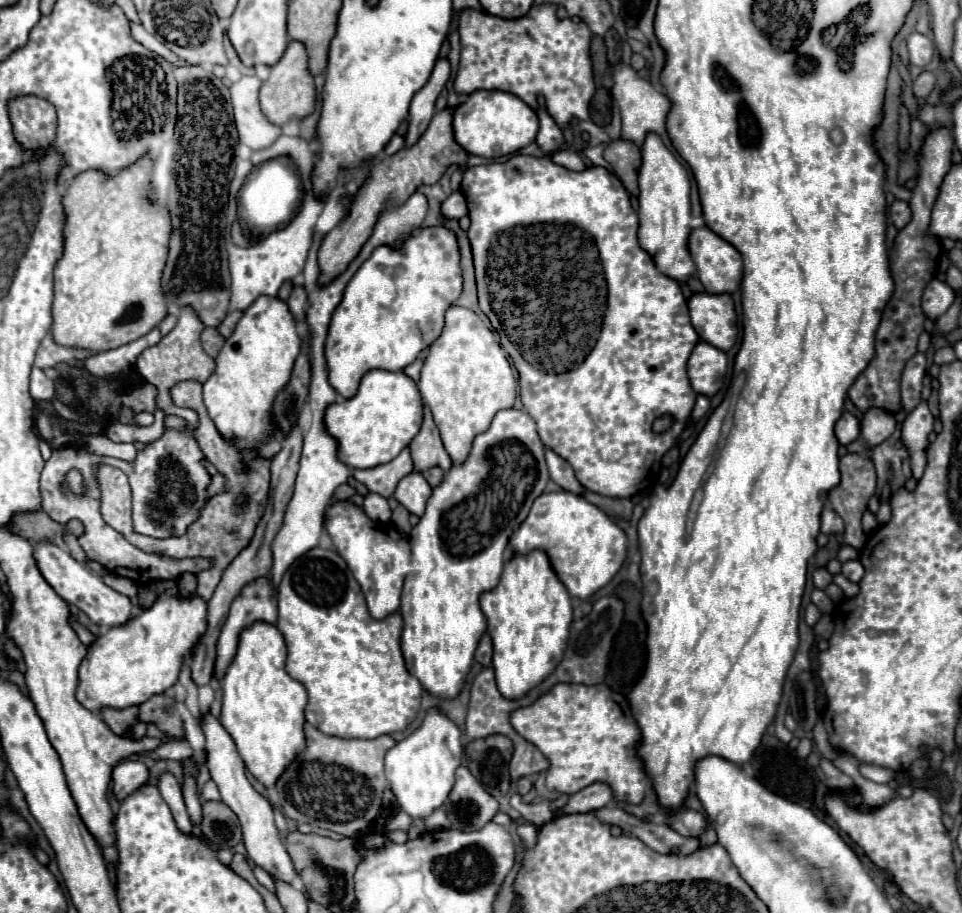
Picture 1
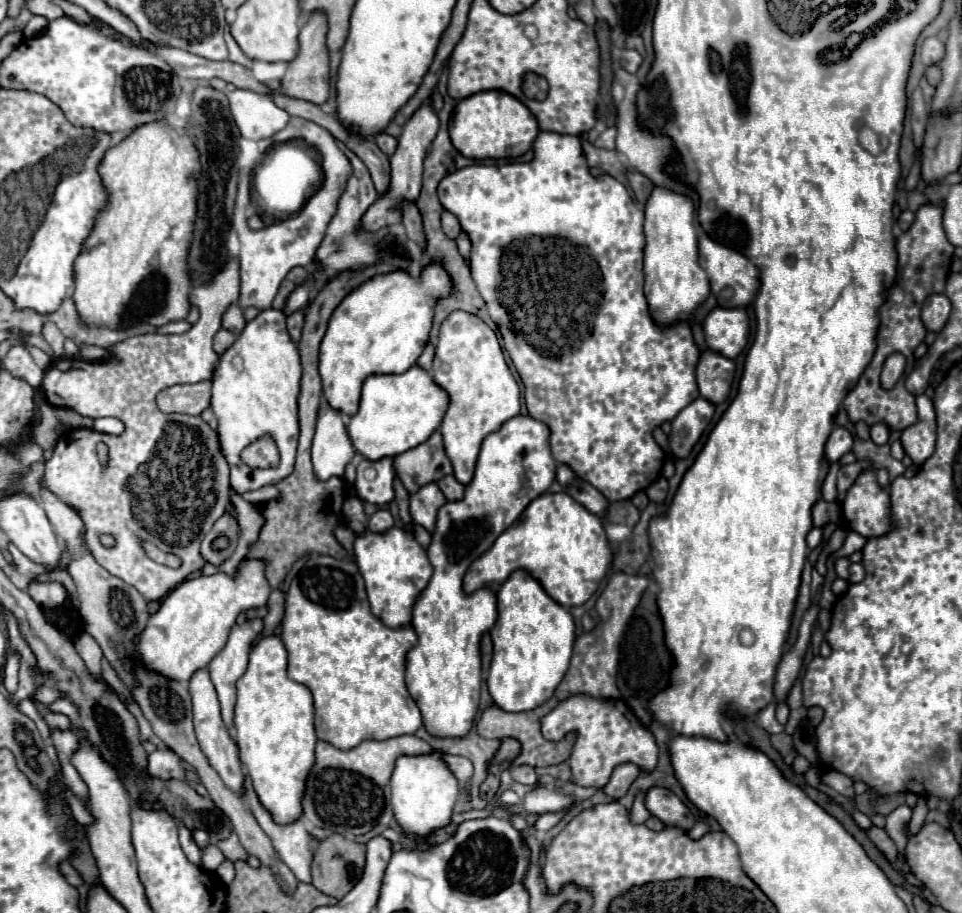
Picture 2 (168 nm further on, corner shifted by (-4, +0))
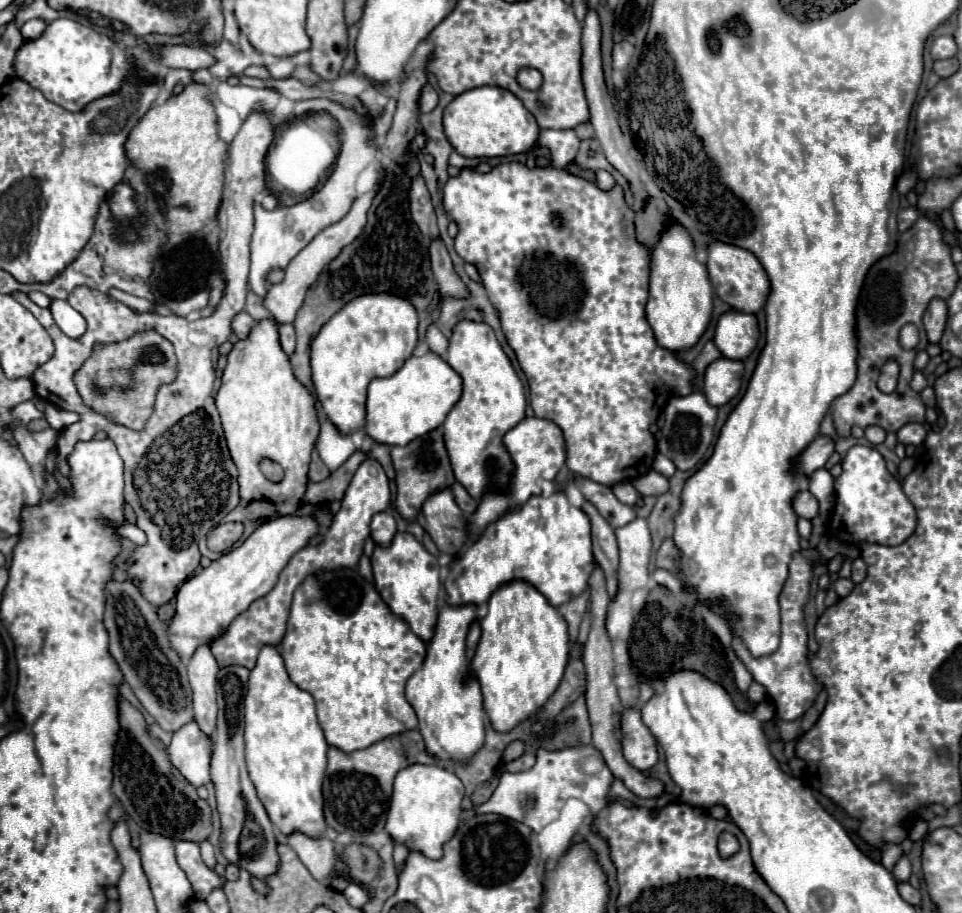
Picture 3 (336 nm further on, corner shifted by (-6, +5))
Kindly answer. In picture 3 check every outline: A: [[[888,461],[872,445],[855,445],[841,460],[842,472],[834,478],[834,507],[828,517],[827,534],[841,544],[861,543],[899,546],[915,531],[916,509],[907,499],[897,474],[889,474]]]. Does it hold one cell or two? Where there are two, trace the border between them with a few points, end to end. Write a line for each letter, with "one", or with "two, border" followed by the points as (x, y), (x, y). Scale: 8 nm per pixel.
A: one

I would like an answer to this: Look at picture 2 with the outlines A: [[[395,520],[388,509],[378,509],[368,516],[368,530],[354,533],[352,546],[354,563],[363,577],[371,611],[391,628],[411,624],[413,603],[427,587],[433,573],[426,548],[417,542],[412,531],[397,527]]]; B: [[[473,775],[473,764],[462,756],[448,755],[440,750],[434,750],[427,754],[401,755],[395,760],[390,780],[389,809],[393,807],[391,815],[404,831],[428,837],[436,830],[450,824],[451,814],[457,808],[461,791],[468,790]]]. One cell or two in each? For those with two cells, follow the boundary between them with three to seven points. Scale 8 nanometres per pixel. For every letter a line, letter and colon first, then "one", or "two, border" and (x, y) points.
A: two, border (395, 526), (391, 526), (382, 532), (367, 530)
B: two, border (446, 754), (443, 757), (444, 761), (457, 779), (461, 790)

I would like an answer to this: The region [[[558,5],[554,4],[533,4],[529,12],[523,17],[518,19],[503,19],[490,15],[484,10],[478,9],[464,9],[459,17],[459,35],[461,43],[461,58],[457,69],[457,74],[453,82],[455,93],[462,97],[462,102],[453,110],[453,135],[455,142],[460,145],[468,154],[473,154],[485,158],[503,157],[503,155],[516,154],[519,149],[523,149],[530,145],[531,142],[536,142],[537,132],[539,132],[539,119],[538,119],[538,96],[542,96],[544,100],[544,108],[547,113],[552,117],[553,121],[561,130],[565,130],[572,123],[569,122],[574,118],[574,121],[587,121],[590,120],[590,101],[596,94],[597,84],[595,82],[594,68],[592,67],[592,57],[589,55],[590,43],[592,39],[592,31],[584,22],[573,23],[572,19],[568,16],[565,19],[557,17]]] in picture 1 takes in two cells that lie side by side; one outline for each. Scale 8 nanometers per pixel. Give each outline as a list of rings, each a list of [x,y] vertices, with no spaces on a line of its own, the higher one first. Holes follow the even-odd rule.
[[[533,4],[529,12],[527,12],[523,17],[518,17],[518,19],[503,19],[501,17],[496,17],[495,15],[490,15],[484,10],[478,9],[464,9],[462,10],[461,16],[459,17],[459,35],[461,43],[461,58],[459,61],[459,66],[457,69],[457,74],[453,82],[453,87],[455,93],[460,97],[466,97],[471,95],[473,92],[480,90],[498,90],[506,91],[507,93],[513,93],[522,99],[531,109],[534,109],[535,112],[538,112],[540,104],[538,104],[538,96],[542,96],[544,100],[544,108],[546,108],[547,113],[552,117],[553,121],[557,123],[557,126],[561,130],[565,130],[568,126],[571,126],[572,123],[569,122],[574,118],[574,121],[587,121],[590,120],[590,101],[596,94],[597,84],[595,82],[594,68],[592,67],[592,57],[589,55],[590,43],[592,39],[592,31],[589,29],[584,22],[573,23],[572,19],[568,16],[565,19],[559,19],[557,17],[558,5],[554,4]]]
[[[480,90],[463,97],[453,110],[452,126],[455,142],[465,152],[485,158],[516,154],[519,149],[536,142],[540,127],[538,112],[517,95],[498,90]]]

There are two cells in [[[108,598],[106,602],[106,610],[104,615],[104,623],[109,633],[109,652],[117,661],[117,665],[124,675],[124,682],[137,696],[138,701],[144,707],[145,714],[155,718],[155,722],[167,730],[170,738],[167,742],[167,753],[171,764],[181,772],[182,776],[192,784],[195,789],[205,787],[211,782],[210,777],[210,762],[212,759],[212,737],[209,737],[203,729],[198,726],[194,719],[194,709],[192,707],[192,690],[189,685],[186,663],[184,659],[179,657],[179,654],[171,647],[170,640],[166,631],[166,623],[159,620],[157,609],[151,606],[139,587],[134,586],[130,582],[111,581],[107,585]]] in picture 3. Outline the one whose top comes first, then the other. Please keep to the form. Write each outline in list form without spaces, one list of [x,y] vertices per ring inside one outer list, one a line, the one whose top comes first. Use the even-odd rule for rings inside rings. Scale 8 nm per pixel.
[[[111,581],[107,585],[108,598],[106,602],[106,610],[104,615],[104,623],[109,633],[109,652],[117,661],[117,665],[124,675],[124,682],[137,696],[138,701],[144,707],[145,714],[155,718],[155,722],[167,730],[171,735],[179,730],[188,721],[194,720],[194,709],[192,707],[192,690],[189,685],[186,663],[184,659],[179,657],[179,654],[171,647],[170,640],[166,631],[166,623],[159,620],[157,609],[151,606],[139,587],[134,586],[130,582]]]
[[[188,721],[170,735],[167,753],[171,764],[195,789],[211,782],[210,762],[212,759],[212,737],[198,726],[197,721]]]

